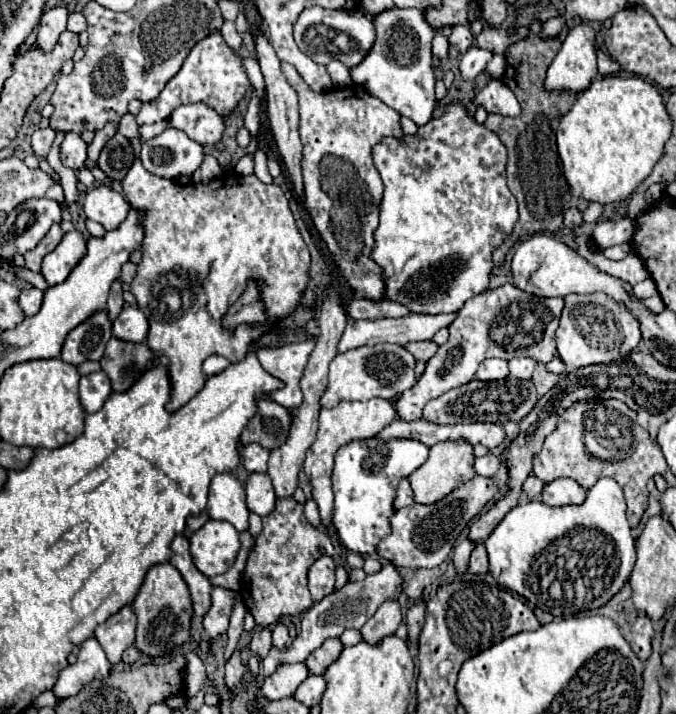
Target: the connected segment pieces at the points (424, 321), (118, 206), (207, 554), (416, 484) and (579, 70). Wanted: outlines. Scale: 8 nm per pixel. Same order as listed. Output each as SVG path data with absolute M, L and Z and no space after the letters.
M447 313L447 315L407 315L401 319L377 319L377 321L349 321L345 327L345 333L339 341L339 353L357 349L363 345L377 345L377 343L397 343L397 345L407 345L411 341L431 341L433 335L441 327L449 327L453 323L457 313Z
M99 185L87 191L83 211L89 219L101 223L107 231L117 229L129 213L129 203L109 185Z
M209 519L201 529L197 529L189 543L193 563L205 577L225 573L235 563L241 547L239 531L235 531L231 523L217 519Z
M465 439L435 443L435 447L429 449L429 459L413 475L409 475L413 493L415 493L415 503L425 503L425 505L435 503L435 501L443 499L445 495L449 495L461 483L469 481L475 475L473 461L475 461L473 445L467 443Z
M581 23L573 27L547 69L547 91L585 91L597 75L595 31Z

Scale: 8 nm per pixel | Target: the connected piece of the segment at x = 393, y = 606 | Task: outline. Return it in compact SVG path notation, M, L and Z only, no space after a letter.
M385 601L377 613L361 627L361 639L377 645L381 639L393 635L401 623L401 607L397 601Z

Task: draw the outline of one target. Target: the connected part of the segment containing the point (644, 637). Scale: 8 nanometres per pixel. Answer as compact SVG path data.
M641 613L631 627L631 633L633 633L631 647L633 647L635 655L639 655L639 659L647 661L649 655L651 655L651 641L653 641L653 635L655 635L653 621L647 615Z

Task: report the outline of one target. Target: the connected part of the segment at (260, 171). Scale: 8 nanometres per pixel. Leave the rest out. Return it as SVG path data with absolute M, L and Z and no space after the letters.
M257 148L254 152L254 174L263 182L263 183L273 183L273 178L270 175L267 167L268 157L266 153Z

